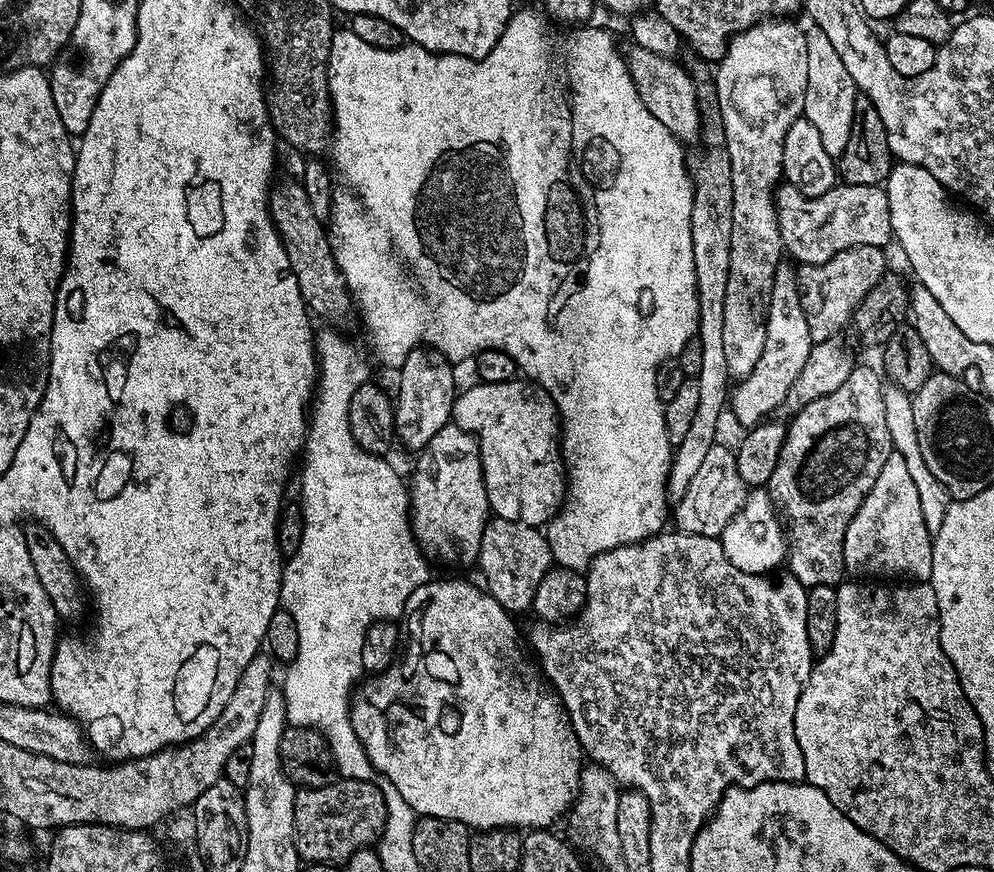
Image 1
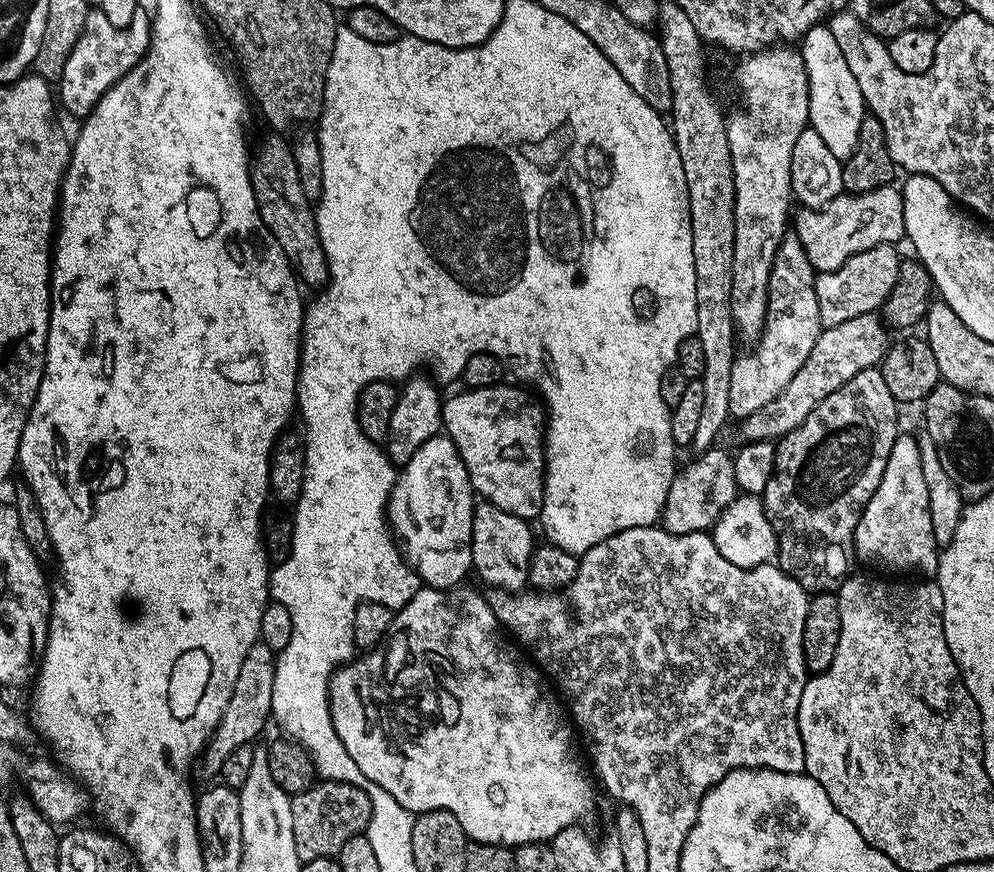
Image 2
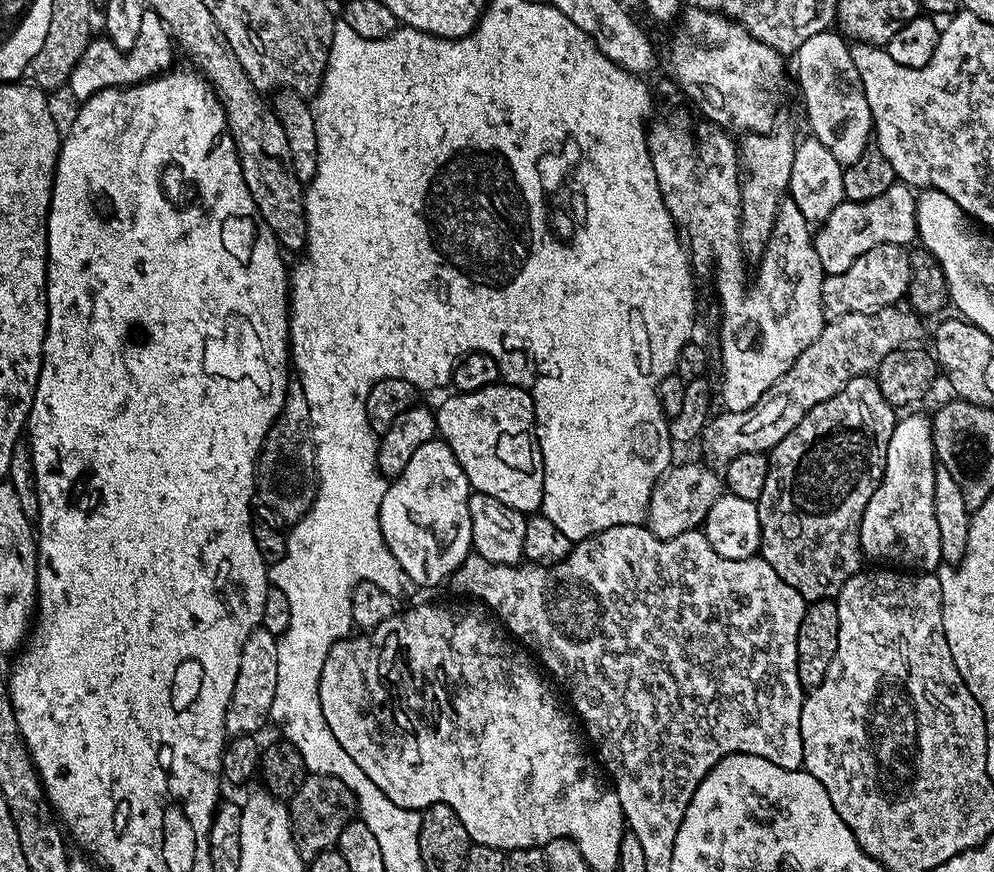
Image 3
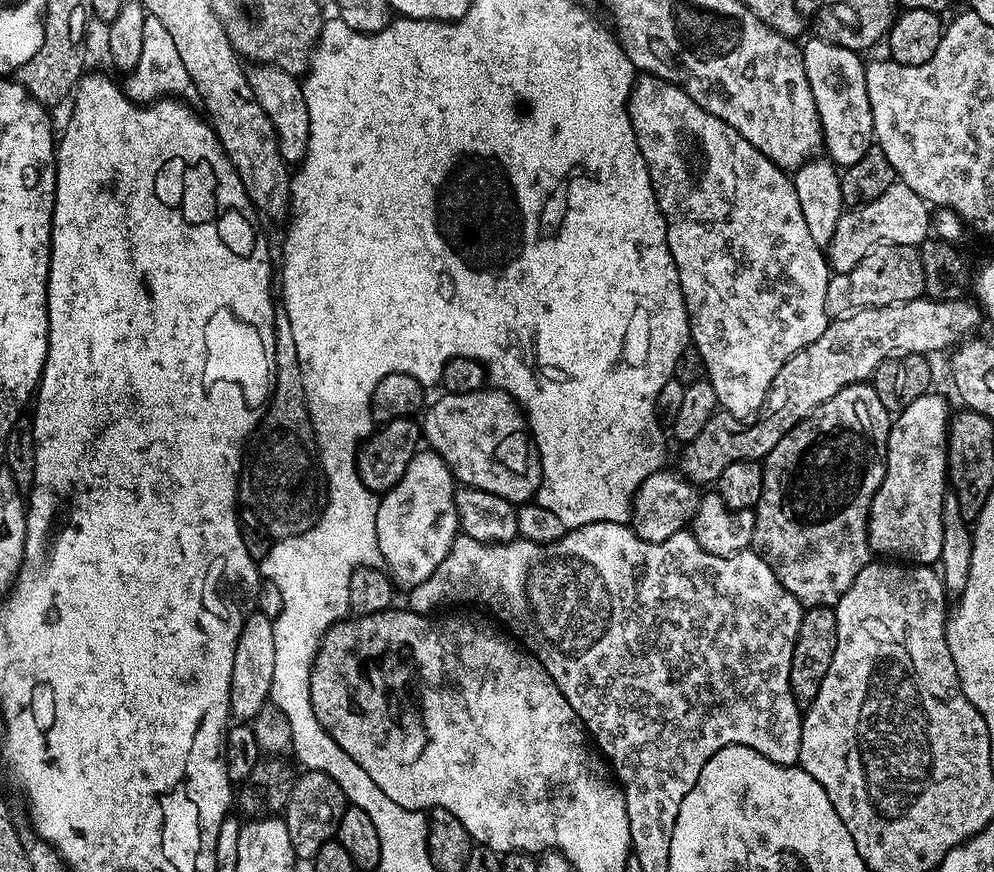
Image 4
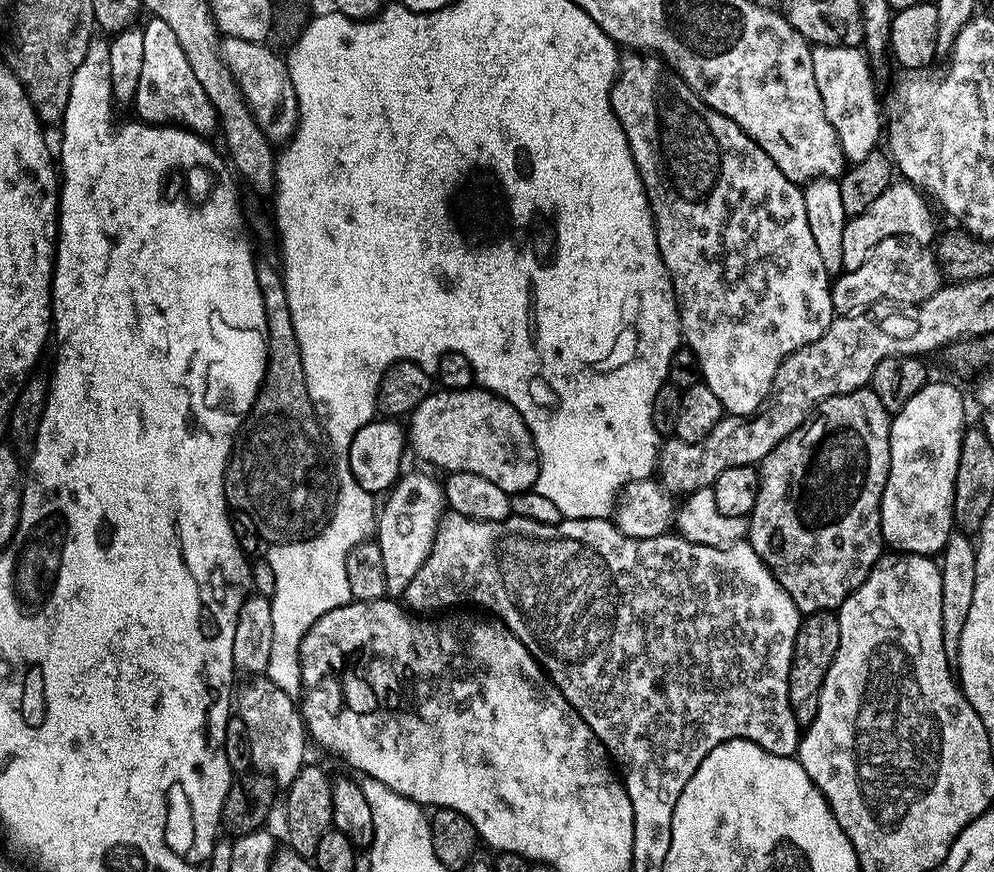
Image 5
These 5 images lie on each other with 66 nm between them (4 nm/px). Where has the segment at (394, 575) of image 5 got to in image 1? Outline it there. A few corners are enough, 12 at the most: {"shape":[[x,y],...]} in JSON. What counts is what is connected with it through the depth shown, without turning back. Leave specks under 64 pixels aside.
{"shape":[[449,422],[415,457],[429,561],[475,557],[490,509],[476,437]]}

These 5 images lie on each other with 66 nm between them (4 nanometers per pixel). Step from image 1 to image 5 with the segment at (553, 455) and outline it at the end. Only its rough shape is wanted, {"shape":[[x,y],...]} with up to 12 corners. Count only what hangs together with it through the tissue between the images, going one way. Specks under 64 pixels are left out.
{"shape":[[479,386],[407,417],[426,463],[509,494],[536,487],[532,431]]}

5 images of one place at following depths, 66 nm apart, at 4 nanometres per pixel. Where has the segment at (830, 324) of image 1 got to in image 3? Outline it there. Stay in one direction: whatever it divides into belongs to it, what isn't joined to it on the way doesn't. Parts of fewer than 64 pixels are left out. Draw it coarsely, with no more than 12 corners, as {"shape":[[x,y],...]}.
{"shape":[[877,244],[850,270],[825,275],[824,315],[899,305],[911,255]]}

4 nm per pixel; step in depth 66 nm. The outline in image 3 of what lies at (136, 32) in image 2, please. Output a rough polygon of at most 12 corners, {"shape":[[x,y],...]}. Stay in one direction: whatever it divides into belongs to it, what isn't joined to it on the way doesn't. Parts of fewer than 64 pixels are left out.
{"shape":[[154,11],[129,52],[89,39],[66,85],[76,102],[173,67],[174,41]]}

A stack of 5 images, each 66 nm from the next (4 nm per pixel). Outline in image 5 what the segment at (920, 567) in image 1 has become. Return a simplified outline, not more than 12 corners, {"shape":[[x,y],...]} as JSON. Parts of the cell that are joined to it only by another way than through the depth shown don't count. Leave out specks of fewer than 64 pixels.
{"shape":[[924,385],[890,420],[893,553],[943,553],[964,400]]}

